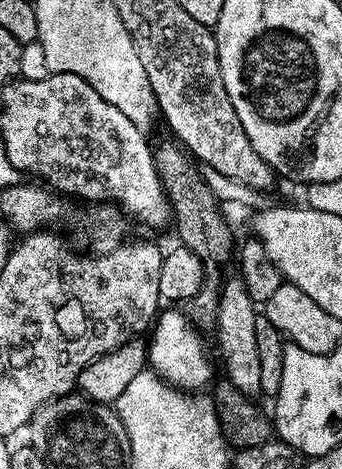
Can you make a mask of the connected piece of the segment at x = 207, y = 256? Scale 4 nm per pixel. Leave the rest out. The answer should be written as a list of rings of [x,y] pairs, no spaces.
[[[166,138],[153,148],[155,157],[155,169],[159,175],[159,180],[163,184],[163,191],[167,194],[167,203],[171,205],[173,225],[179,231],[178,243],[182,247],[193,250],[197,258],[201,258],[203,263],[203,281],[201,290],[193,294],[191,300],[186,301],[185,311],[187,319],[194,327],[200,330],[214,329],[215,319],[219,313],[219,295],[223,289],[225,273],[223,273],[223,263],[227,260],[227,255],[232,255],[231,232],[227,229],[227,224],[223,221],[223,216],[219,213],[221,203],[214,196],[209,186],[205,184],[205,179],[200,172],[200,165],[196,163],[190,152],[180,146],[174,139]]]

